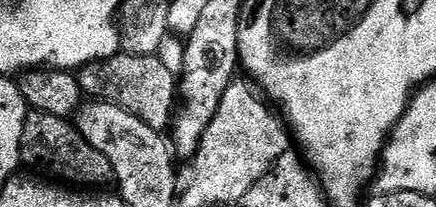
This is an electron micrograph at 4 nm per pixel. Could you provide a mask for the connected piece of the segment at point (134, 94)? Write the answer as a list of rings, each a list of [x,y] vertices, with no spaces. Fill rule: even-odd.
[[[120,51],[107,60],[97,60],[94,64],[87,64],[85,67],[78,69],[79,85],[84,97],[95,102],[121,106],[129,114],[141,118],[141,122],[145,122],[145,126],[163,132],[170,129],[173,124],[177,107],[177,76],[174,71],[171,73],[171,68],[165,61],[159,59],[158,55],[134,56],[128,52]]]

